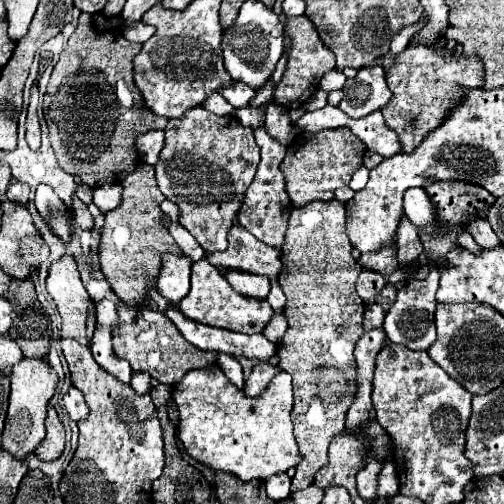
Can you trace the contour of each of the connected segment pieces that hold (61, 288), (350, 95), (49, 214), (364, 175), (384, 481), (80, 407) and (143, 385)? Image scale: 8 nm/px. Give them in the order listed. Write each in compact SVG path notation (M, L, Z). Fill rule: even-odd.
M64 255L56 263L52 263L52 267L48 271L48 279L46 279L46 289L48 289L50 297L54 299L54 303L58 305L58 313L62 317L62 331L60 331L62 337L70 337L82 345L90 345L90 339L94 335L96 315L94 315L94 303L88 297L82 281L80 281L76 257Z
M382 67L358 69L358 75L354 79L348 79L342 91L344 99L340 103L340 109L352 119L370 115L372 111L384 107L392 97Z
M42 185L40 189L36 189L34 205L36 205L38 213L50 223L52 231L54 231L60 239L68 241L68 239L70 239L70 231L68 231L68 227L70 227L70 217L68 217L68 211L66 211L64 203L58 199L58 195L56 195L50 187L44 187L44 185Z
M362 167L362 169L358 169L358 173L354 173L354 177L352 177L352 181L350 181L348 187L352 191L362 191L364 185L366 185L366 181L368 181L368 169Z
M384 461L378 475L378 497L392 497L398 493L398 475L392 461Z
M70 387L68 393L64 395L64 407L72 421L82 421L88 417L88 407L86 407L84 395L76 387Z
M134 373L130 385L132 385L132 389L134 389L136 393L144 395L144 393L150 391L150 375L148 375L148 373Z

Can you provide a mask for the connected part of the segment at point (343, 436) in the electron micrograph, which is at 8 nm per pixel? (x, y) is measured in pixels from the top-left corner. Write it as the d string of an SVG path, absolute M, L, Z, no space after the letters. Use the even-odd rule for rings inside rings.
M370 419L360 431L348 431L344 429L340 435L336 435L330 443L330 451L328 451L328 463L314 475L314 485L325 489L328 485L342 485L348 489L352 499L358 499L358 491L356 491L356 473L360 471L360 467L364 467L370 457L384 461L388 457L388 437L386 431L376 423L376 419Z

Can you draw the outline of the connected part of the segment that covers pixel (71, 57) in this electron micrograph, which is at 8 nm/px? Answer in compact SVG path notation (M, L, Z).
M90 13L80 15L80 23L72 37L68 39L66 49L60 53L60 59L52 71L46 95L44 95L44 119L48 125L48 137L52 143L52 149L56 153L56 159L60 167L70 173L78 175L86 185L90 187L100 187L104 183L112 183L112 157L116 159L114 169L120 175L128 175L134 171L138 163L138 153L126 153L126 151L114 151L122 149L116 143L134 143L138 135L164 127L168 121L164 117L154 115L152 111L140 111L138 101L140 101L140 91L132 79L132 59L140 51L140 43L130 43L124 39L120 29L108 29L104 33L98 33L90 25Z

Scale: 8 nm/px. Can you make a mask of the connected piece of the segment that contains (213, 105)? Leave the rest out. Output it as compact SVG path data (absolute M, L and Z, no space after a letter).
M208 95L208 99L204 101L204 109L212 111L214 115L232 115L234 113L234 107L220 95Z

